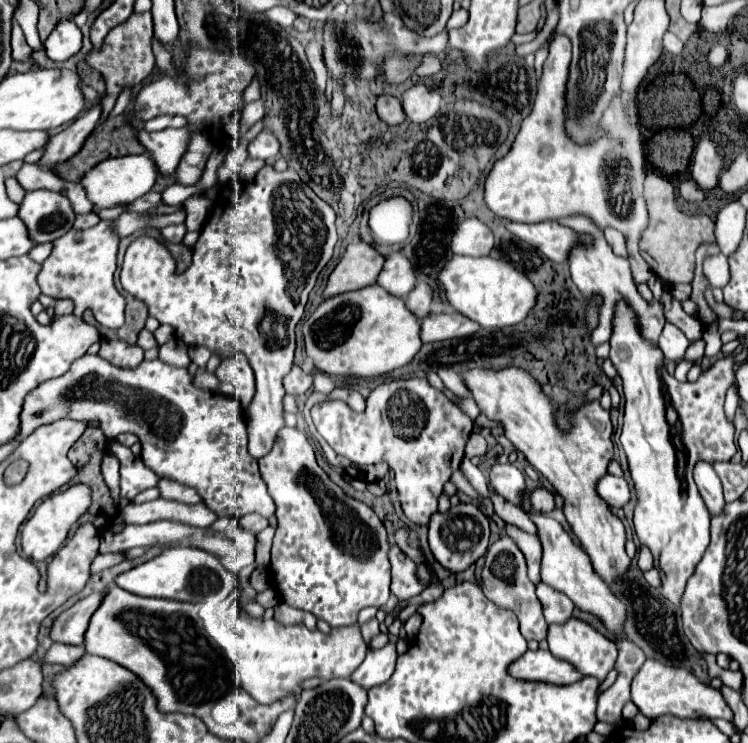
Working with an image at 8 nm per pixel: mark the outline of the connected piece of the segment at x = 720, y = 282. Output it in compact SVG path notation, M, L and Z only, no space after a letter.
M724 254L708 258L704 262L704 274L714 288L724 288L724 284L728 284L728 276L730 276L728 258Z

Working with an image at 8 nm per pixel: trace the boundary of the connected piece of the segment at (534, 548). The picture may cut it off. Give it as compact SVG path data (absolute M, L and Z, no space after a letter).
M504 524L502 534L512 538L514 544L524 552L524 558L526 558L526 564L528 564L528 578L534 584L538 584L540 582L540 558L542 558L540 540L534 534L528 534L514 524Z

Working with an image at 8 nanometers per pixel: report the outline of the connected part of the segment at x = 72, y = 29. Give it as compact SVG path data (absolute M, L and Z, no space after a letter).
M72 20L60 22L52 30L52 34L46 38L44 46L46 46L46 54L48 54L50 60L64 62L64 60L68 60L72 54L76 54L82 48L80 28Z

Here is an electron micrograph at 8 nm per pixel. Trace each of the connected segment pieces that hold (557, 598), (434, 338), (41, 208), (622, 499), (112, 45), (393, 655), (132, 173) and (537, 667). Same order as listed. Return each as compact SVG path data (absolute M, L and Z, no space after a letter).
M540 582L536 586L536 596L542 602L544 618L546 618L548 624L554 624L554 622L556 624L562 624L562 622L566 622L572 616L572 610L574 610L572 600L568 600L568 596L564 596L556 588Z
M458 312L452 314L428 314L422 320L422 342L442 342L450 338L462 338L478 332L480 326Z
M34 190L22 200L18 218L28 226L30 238L42 244L64 236L74 226L76 212L64 194Z
M608 474L598 482L596 490L610 508L624 508L630 502L630 488L624 478Z
M132 14L126 22L118 24L102 42L102 46L96 50L92 48L86 56L86 64L98 70L108 86L108 96L102 100L102 120L106 120L114 108L114 102L120 94L122 86L134 86L140 84L154 68L154 54L152 54L152 14Z
M388 642L384 648L378 648L378 650L368 650L364 662L354 670L352 680L364 688L384 684L394 672L396 658L398 658L398 652L394 642Z
M142 154L142 156L110 158L110 160L100 162L82 178L82 186L86 188L92 204L96 204L98 208L112 208L118 204L132 204L134 200L142 198L144 194L152 190L156 180L158 180L156 164L150 160L150 156Z
M528 650L520 660L516 660L510 668L514 678L532 680L532 682L548 682L548 684L574 684L582 680L580 672L572 668L572 664L556 658L550 650Z

